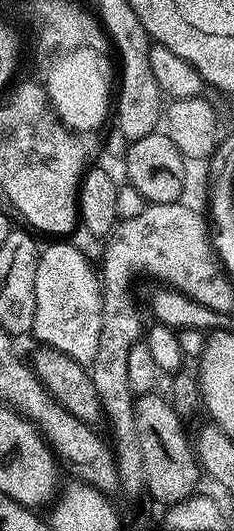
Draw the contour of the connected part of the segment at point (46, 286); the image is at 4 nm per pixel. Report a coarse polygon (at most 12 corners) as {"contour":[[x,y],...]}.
{"contour":[[75,245],[37,263],[36,342],[90,367],[101,347],[100,274]]}

